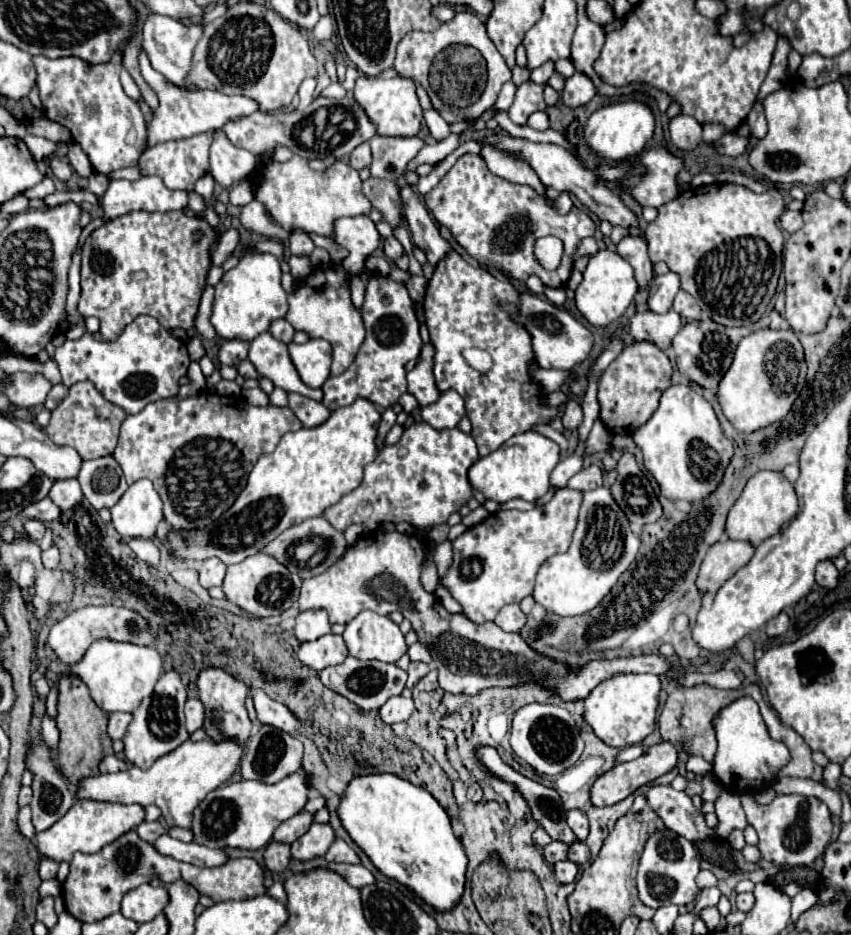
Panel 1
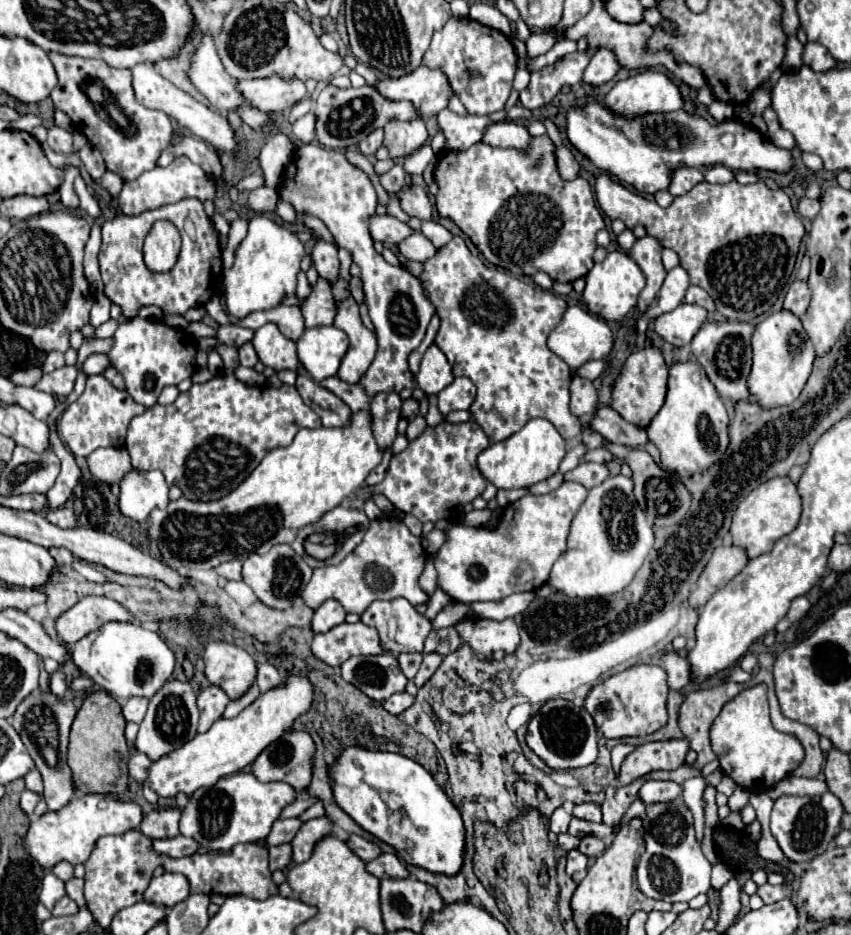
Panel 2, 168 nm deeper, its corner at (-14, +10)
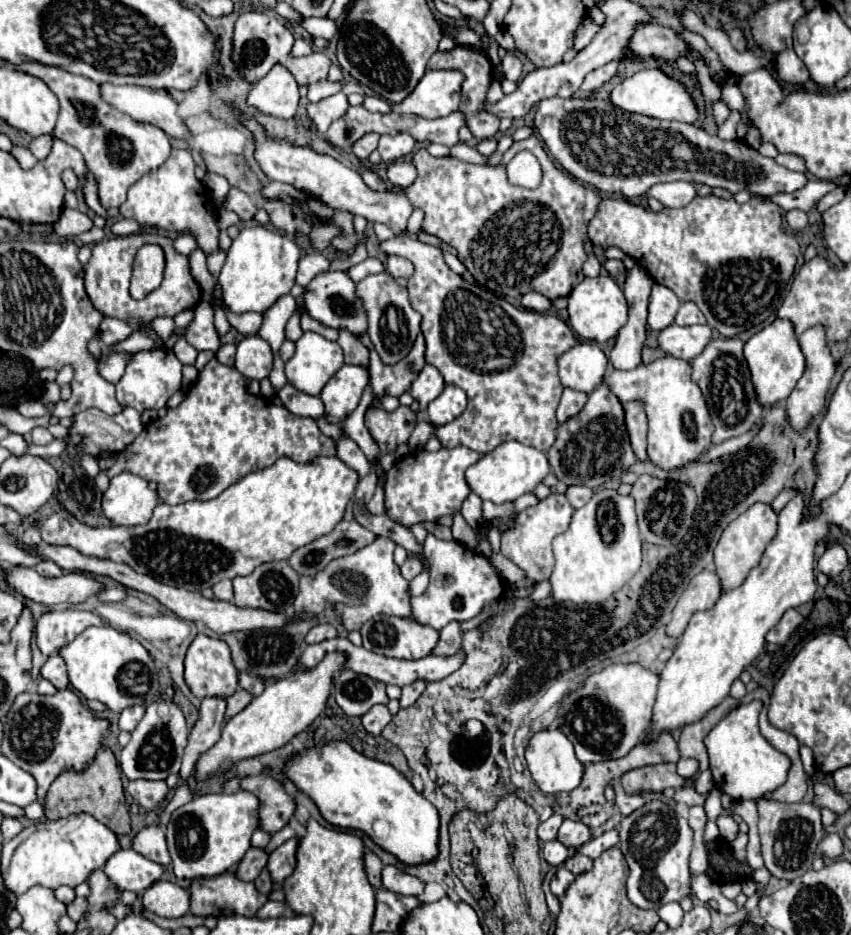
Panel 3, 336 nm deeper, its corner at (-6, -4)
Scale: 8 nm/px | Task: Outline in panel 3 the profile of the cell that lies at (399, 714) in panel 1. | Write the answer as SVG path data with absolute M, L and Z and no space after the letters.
M374 705L368 713L362 715L362 727L372 733L372 735L380 735L382 729L390 723L392 715L388 713L386 705Z

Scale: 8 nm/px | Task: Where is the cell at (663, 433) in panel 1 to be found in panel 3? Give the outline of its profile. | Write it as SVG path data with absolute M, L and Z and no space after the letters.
M666 355L630 371L612 371L604 379L620 401L642 403L648 415L648 457L662 469L684 467L710 447L710 415L702 391L690 375L692 369L686 361Z

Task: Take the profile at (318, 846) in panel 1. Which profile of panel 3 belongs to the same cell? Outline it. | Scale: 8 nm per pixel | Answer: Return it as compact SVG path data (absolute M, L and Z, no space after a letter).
M294 837L294 839L282 843L274 853L270 853L266 869L270 871L270 877L274 883L282 885L282 881L294 871L294 867L296 867L296 843L298 843L298 839Z

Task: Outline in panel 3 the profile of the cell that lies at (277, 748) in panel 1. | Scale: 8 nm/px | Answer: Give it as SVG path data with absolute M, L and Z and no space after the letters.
M262 771L256 777L244 777L240 785L242 785L242 789L252 791L260 801L258 829L272 835L288 823L288 819L292 817L292 813L296 809L296 803L284 791L284 787L270 777L268 771Z

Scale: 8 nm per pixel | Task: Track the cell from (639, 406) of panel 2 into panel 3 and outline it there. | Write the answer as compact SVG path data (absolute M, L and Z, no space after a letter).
M624 403L624 413L626 413L626 427L628 427L628 435L630 435L630 443L632 449L638 457L638 461L646 461L646 415L644 415L644 407L640 407L640 403Z

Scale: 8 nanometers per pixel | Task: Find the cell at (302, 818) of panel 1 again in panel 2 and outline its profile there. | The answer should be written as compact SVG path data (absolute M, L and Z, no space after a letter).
M298 817L292 819L278 819L276 825L272 825L272 833L266 837L266 843L272 845L282 845L282 843L290 843L294 839L294 835L298 833L298 829L302 827L302 821Z

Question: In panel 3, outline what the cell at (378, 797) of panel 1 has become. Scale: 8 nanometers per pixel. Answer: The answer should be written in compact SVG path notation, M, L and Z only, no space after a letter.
M328 741L292 755L284 765L284 773L316 803L330 825L368 833L374 843L406 865L426 863L436 857L438 811L392 765L364 757L346 741Z

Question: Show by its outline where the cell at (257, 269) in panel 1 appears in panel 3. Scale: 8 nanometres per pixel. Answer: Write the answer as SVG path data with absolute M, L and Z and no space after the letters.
M262 225L244 227L226 251L226 263L220 273L220 285L224 293L222 301L234 313L266 311L276 303L278 297L290 293L296 277L298 259L300 249L292 237L280 235L278 231L270 231Z

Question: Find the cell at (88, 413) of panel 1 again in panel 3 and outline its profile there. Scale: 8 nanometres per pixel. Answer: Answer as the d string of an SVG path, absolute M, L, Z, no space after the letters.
M124 407L124 411L114 417L98 409L88 409L76 415L70 433L86 435L82 445L86 453L96 457L100 451L124 451L142 433L142 425L138 411L132 407Z

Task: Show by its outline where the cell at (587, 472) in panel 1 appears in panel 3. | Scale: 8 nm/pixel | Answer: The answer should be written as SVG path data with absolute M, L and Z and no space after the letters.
M568 487L566 497L568 497L570 505L572 505L574 509L578 509L578 507L582 507L584 503L588 503L588 499L592 497L592 489L588 489L588 487Z

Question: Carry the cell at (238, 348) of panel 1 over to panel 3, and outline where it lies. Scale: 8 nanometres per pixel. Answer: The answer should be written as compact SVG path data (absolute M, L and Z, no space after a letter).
M198 303L196 305L196 311L194 311L194 317L190 321L190 325L186 327L186 341L196 349L196 351L218 351L220 349L220 337L214 329L214 323L212 323L212 317L214 317L214 309L208 305L208 303Z

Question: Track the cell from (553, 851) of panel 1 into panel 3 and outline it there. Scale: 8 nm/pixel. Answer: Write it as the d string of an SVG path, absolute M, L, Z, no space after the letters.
M546 841L544 847L542 847L542 855L552 867L556 867L556 865L562 865L566 861L568 849L558 841Z

